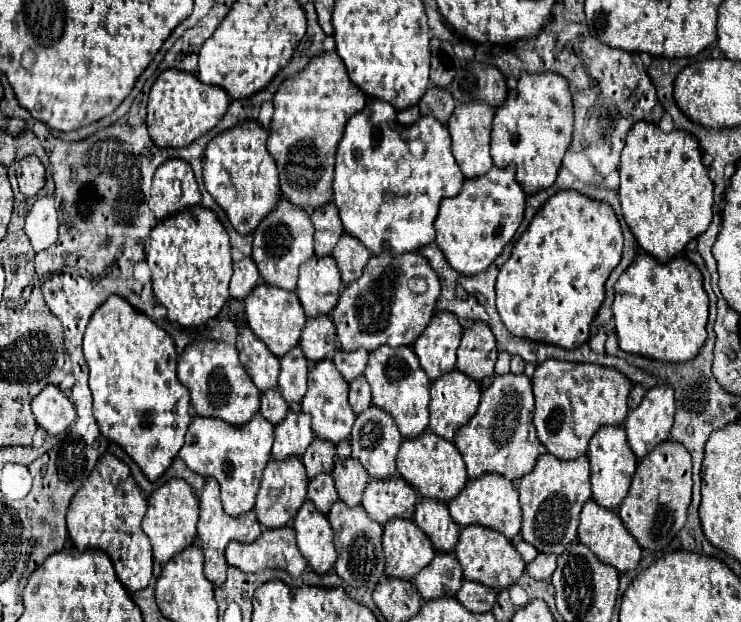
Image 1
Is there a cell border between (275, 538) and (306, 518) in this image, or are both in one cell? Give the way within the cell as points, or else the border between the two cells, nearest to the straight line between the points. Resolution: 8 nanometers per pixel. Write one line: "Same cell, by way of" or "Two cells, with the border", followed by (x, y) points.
Two cells, with the border (291, 525), (293, 526), (293, 529), (296, 533), (299, 551), (301, 551), (301, 555), (303, 555), (303, 557), (307, 560), (309, 567)

